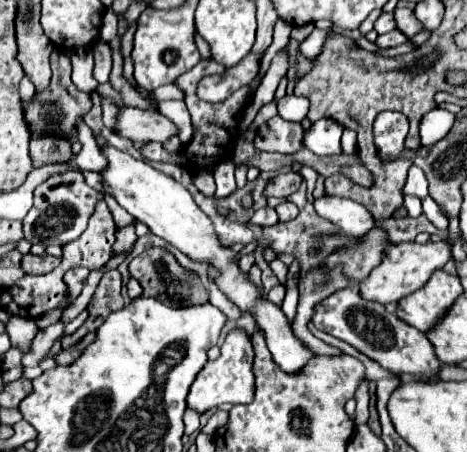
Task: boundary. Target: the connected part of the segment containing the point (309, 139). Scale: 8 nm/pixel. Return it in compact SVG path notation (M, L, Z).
M317 120L305 132L303 146L315 152L317 156L339 154L341 152L341 144L339 144L341 132L343 132L343 126L339 126L335 120Z

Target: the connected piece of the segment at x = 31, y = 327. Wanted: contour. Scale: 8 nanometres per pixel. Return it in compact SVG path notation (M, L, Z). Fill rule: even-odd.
M15 318L7 324L7 334L11 338L11 344L19 344L25 352L29 352L31 340L37 334L37 324L31 318Z

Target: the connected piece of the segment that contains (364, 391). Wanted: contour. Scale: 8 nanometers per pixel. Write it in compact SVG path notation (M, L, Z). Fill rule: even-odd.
M365 378L357 388L354 398L356 400L355 425L366 424L369 419L369 400L368 380Z

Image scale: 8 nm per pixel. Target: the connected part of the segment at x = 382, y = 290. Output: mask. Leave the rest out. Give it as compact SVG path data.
M447 240L427 242L427 244L417 244L417 242L389 244L381 264L375 266L369 278L361 284L361 296L367 300L377 300L381 304L389 304L399 298L405 298L407 294L419 290L419 286L427 284L427 278L431 278L435 270L441 270L449 260L451 260L451 244Z

